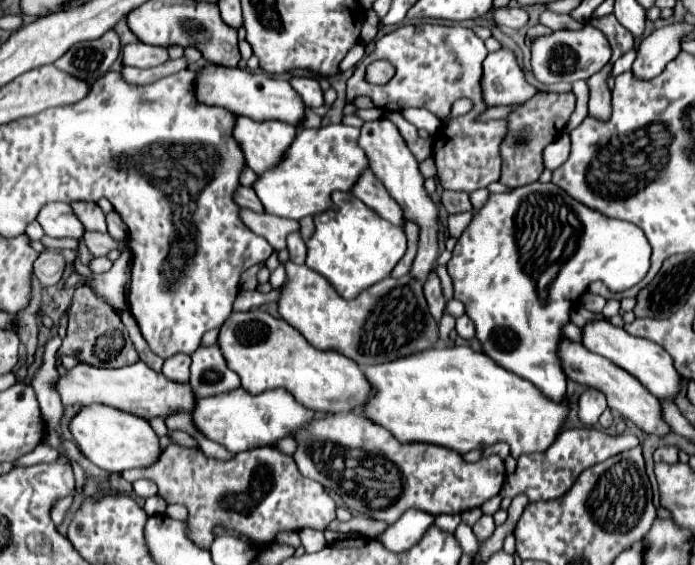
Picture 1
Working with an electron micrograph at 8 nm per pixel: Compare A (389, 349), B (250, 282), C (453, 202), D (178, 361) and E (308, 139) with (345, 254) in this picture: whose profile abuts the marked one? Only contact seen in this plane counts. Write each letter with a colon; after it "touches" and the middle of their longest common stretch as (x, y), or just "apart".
A: touches (334, 287)
B: apart
C: apart
D: apart
E: touches (331, 200)

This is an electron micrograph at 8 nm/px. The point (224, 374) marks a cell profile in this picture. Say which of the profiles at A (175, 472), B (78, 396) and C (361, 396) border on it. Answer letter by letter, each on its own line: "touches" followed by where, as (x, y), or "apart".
A: apart
B: touches (192, 389)
C: touches (227, 363)

